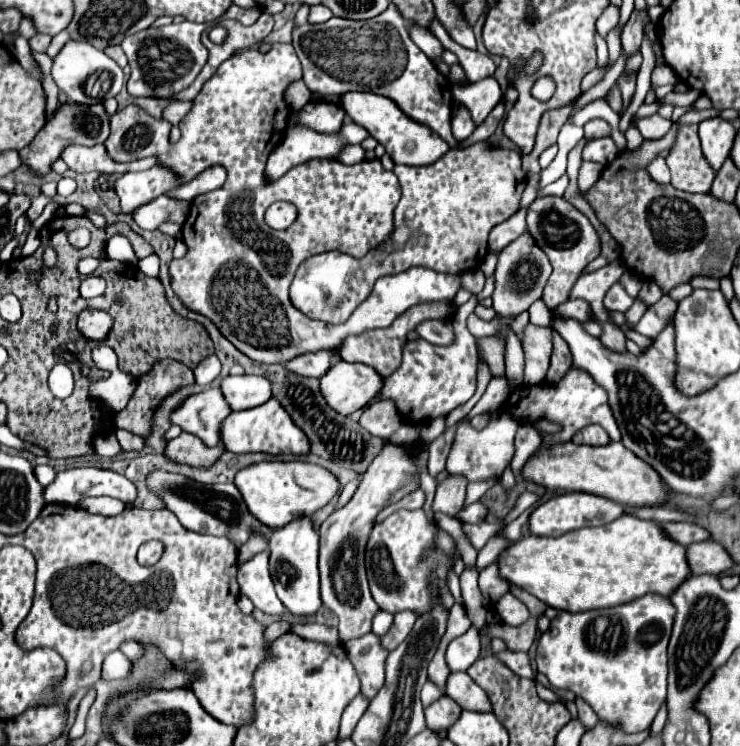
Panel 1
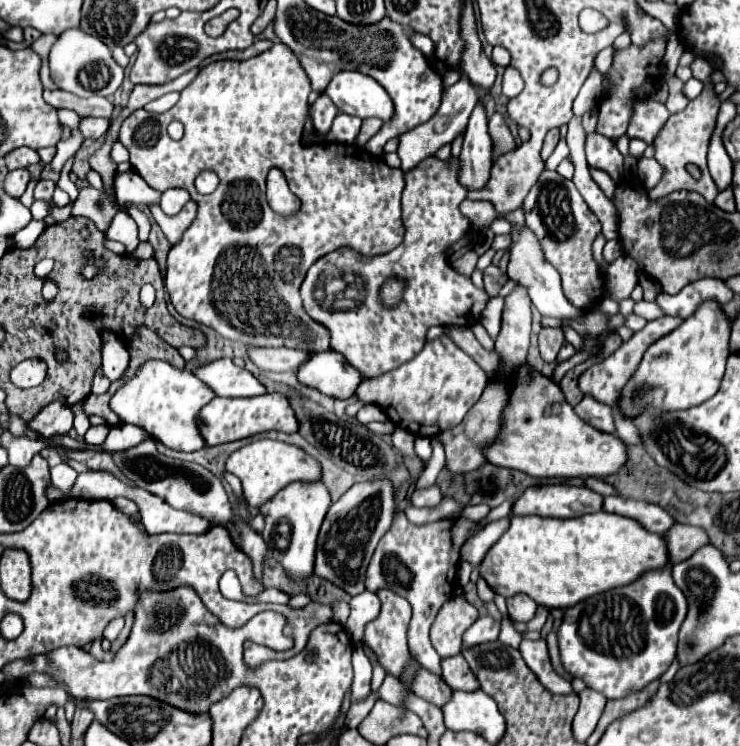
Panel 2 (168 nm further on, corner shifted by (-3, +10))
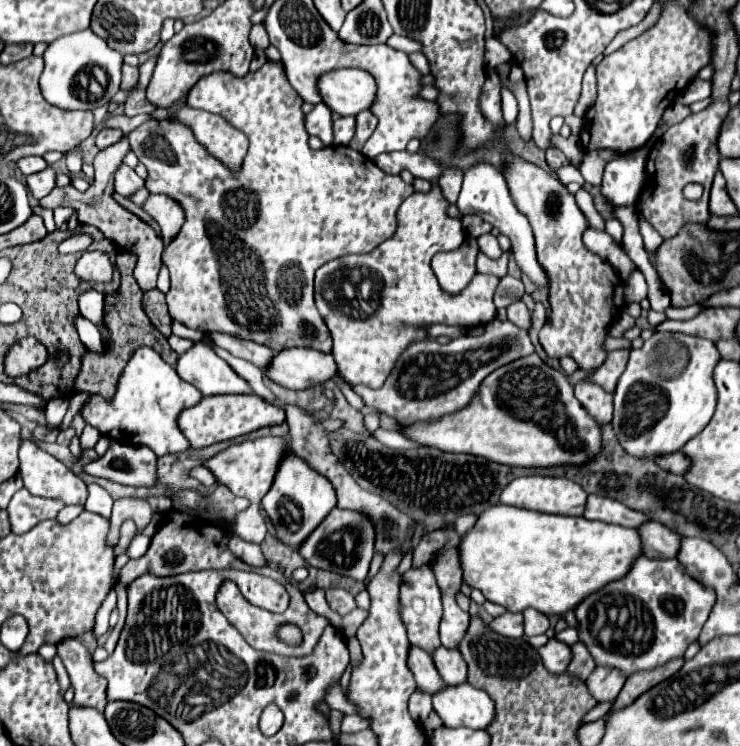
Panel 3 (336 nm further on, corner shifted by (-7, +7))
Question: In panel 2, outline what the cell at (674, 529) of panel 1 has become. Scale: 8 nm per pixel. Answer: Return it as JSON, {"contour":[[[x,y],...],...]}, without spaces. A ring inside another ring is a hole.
{"contour":[[[603,495],[603,511],[635,519],[647,531],[657,535],[663,535],[675,523],[665,509],[659,509],[657,505],[651,505],[647,501],[625,499],[621,495]]]}

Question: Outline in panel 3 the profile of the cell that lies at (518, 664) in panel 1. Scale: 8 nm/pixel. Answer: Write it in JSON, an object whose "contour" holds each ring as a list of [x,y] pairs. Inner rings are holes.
{"contour":[[[549,640],[545,646],[537,648],[541,660],[543,660],[543,666],[547,668],[547,672],[559,676],[567,670],[569,662],[571,662],[571,652],[569,652],[569,646],[565,642],[559,642],[559,640]]]}

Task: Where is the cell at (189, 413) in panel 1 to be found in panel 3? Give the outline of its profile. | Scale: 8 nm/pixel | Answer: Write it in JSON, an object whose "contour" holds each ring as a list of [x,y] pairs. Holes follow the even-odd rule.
{"contour":[[[139,348],[125,370],[121,372],[117,394],[111,402],[105,402],[99,394],[91,398],[91,402],[83,408],[81,416],[87,424],[95,426],[103,436],[127,444],[143,444],[149,446],[157,456],[169,452],[187,452],[189,440],[177,426],[177,418],[183,410],[199,404],[203,394],[187,384],[173,366],[161,360],[161,356],[153,348]]]}

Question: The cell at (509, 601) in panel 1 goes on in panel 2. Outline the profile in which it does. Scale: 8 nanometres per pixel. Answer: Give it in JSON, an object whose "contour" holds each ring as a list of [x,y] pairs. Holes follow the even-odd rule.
{"contour":[[[527,595],[509,597],[507,599],[507,609],[509,609],[511,621],[521,621],[521,623],[531,621],[535,617],[535,613],[537,613],[535,601],[531,601],[531,597],[527,597]]]}

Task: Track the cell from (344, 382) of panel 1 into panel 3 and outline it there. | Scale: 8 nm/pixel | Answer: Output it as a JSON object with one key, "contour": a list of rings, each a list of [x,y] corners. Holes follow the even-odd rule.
{"contour":[[[289,348],[275,356],[275,364],[267,370],[267,376],[289,390],[305,390],[333,380],[333,376],[337,376],[337,364],[331,354]]]}

